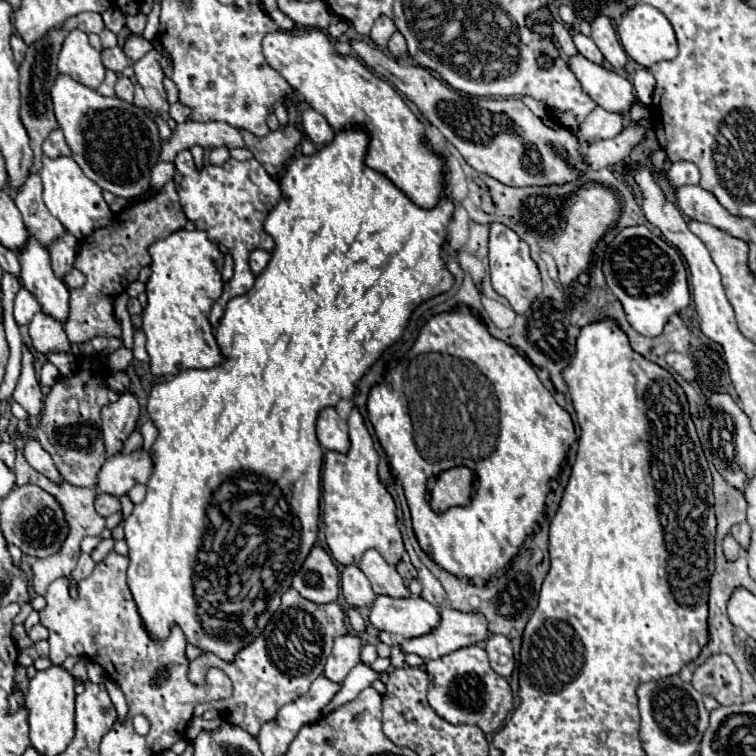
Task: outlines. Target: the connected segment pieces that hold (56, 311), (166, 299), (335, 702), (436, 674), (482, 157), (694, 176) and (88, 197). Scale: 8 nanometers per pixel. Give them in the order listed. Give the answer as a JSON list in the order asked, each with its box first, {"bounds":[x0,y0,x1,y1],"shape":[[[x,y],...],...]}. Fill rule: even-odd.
[{"bounds":[17,234,69,322],"shape":[[[29,234],[25,246],[17,250],[17,258],[21,264],[23,286],[37,296],[45,314],[65,322],[69,314],[69,288],[55,276],[49,250]]]},{"bounds":[143,230,223,376],"shape":[[[177,230],[149,246],[151,276],[147,280],[147,306],[143,312],[143,332],[151,356],[151,372],[157,376],[179,374],[187,368],[209,370],[223,358],[209,324],[211,304],[223,292],[221,268],[223,252],[203,230]]]},{"bounds":[323,662,381,714],"shape":[[[363,662],[357,664],[357,666],[347,674],[347,678],[345,678],[345,682],[343,682],[343,688],[341,688],[341,690],[335,694],[335,698],[325,706],[323,714],[325,714],[325,712],[333,712],[333,710],[337,710],[339,706],[343,706],[343,704],[355,700],[355,696],[357,696],[363,688],[371,686],[371,682],[377,680],[377,678],[381,678],[381,674],[377,674],[375,670],[371,670],[367,664],[363,664]]]},{"bounds":[425,646,513,734],"shape":[[[467,646],[437,660],[427,660],[425,668],[429,674],[427,700],[451,724],[477,724],[485,734],[491,734],[513,710],[511,686],[489,666],[487,652],[481,646]]]},{"bounds":[351,42,587,186],"shape":[[[351,42],[353,50],[363,62],[393,82],[427,120],[461,152],[469,166],[507,186],[547,186],[565,184],[587,172],[581,160],[577,138],[565,130],[547,128],[521,98],[471,98],[433,76],[431,70],[415,64],[399,64],[395,58],[367,46],[365,42]]]},{"bounds":[667,162,699,188],"shape":[[[673,162],[667,170],[667,178],[675,184],[675,188],[683,184],[699,184],[699,170],[691,162]]]},{"bounds":[43,156,113,240],"shape":[[[43,156],[43,200],[49,212],[59,218],[59,222],[65,226],[67,232],[71,232],[75,238],[83,240],[97,228],[103,228],[111,222],[113,212],[109,210],[107,202],[101,196],[101,188],[85,176],[85,172],[79,168],[79,164],[71,156],[59,156],[59,158],[47,158]]]}]

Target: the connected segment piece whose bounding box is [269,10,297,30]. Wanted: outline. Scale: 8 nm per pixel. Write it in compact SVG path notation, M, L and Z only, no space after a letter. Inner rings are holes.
M273 10L273 12L269 12L269 16L271 16L271 20L273 20L279 28L283 28L283 30L293 30L293 28L297 28L297 24L295 24L287 14L283 14L281 10Z

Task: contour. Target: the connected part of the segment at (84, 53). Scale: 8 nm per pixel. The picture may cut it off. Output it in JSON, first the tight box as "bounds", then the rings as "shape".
{"bounds":[57,30,105,90],"shape":[[[71,30],[65,38],[63,48],[59,52],[57,68],[61,74],[67,74],[93,90],[103,82],[105,76],[101,54],[91,48],[87,34],[81,30]]]}

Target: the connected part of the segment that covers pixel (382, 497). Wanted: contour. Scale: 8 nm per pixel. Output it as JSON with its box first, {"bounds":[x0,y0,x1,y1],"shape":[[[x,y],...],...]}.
{"bounds":[323,408,405,566],"shape":[[[357,408],[349,414],[351,450],[347,454],[325,452],[323,466],[323,532],[331,556],[341,564],[359,564],[365,550],[375,548],[387,564],[397,566],[405,546],[397,526],[395,502],[377,476],[377,452],[373,438]]]}

